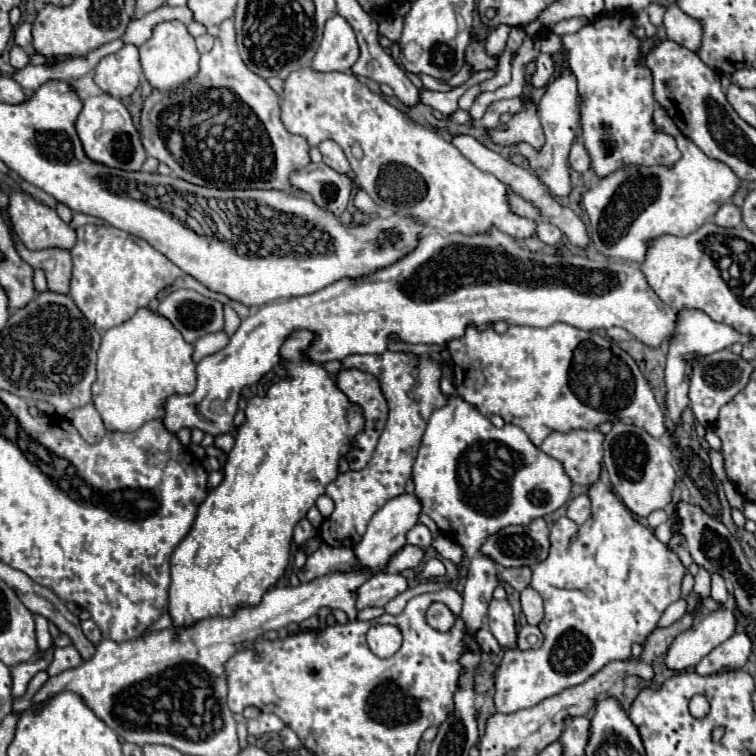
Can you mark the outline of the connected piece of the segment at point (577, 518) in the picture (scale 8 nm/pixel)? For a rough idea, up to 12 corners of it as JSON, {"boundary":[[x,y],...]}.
{"boundary":[[587,495],[569,501],[567,519],[583,525],[591,515]]}

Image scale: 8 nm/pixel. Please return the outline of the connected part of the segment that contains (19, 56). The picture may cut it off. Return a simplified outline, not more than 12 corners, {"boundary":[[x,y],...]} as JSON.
{"boundary":[[13,45],[11,65],[23,69],[29,65],[27,51]]}

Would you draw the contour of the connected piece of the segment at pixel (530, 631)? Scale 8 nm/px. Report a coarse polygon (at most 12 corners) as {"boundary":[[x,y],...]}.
{"boundary":[[523,625],[517,635],[519,649],[535,649],[543,643],[537,627]]}

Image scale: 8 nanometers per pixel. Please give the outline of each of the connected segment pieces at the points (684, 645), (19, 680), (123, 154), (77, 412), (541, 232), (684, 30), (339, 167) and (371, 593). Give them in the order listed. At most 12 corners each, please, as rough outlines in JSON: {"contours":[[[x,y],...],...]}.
{"contours":[[[697,605],[665,653],[671,671],[695,667],[735,631],[735,617]],[[54,646],[43,659],[19,663],[11,669],[13,699],[27,693],[29,681],[53,660]],[[119,99],[83,101],[77,135],[95,163],[141,171],[141,133]],[[89,403],[65,415],[87,443],[105,435],[97,409]],[[541,221],[537,237],[547,245],[555,245],[563,239],[557,227]],[[677,5],[663,15],[667,37],[685,49],[697,51],[699,23]],[[331,139],[321,141],[317,149],[323,161],[335,171],[351,173],[343,149]],[[397,573],[369,577],[357,593],[357,609],[383,607],[407,591]]]}

